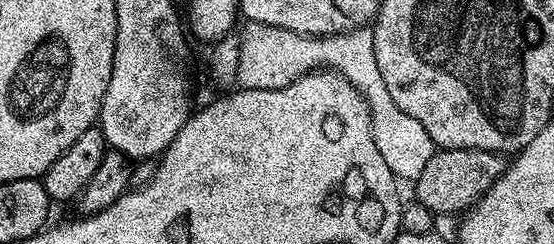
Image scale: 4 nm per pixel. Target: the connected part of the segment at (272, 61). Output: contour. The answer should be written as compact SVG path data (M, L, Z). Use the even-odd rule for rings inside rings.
M247 22L240 40L240 59L237 67L237 82L244 90L276 90L293 84L301 76L313 70L336 70L369 104L371 123L373 124L373 140L377 140L377 148L381 156L385 156L385 164L395 174L396 179L414 180L425 172L425 164L435 155L436 145L409 116L409 112L401 112L397 108L393 96L389 96L389 88L385 88L385 79L381 76L381 68L377 68L377 52L373 52L373 36L371 30L360 28L346 30L344 34L330 34L324 38L314 38L308 34L289 32L285 28L273 28L273 24L257 24Z

